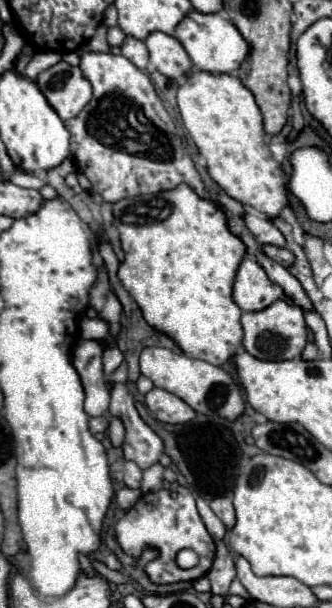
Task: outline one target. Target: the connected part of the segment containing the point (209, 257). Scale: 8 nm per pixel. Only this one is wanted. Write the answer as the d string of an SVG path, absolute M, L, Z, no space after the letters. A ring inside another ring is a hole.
M181 183L175 189L155 195L125 197L113 205L115 227L121 235L125 261L119 267L119 279L125 291L137 301L145 321L163 333L169 333L191 359L201 359L211 365L223 365L241 347L243 329L239 323L241 309L231 299L233 277L245 257L245 243L231 233L227 213L215 201L199 197L189 185Z

